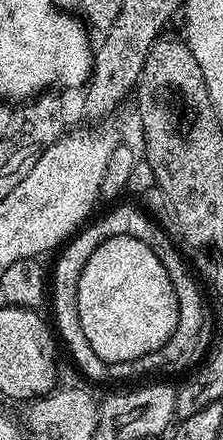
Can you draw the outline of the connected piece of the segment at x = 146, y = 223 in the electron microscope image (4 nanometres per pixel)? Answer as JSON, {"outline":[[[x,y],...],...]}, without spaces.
{"outline":[[[138,205],[137,207],[114,207],[107,215],[96,219],[87,222],[77,234],[66,240],[64,246],[57,252],[58,260],[55,261],[54,271],[52,267],[52,274],[48,279],[48,303],[49,306],[54,306],[52,323],[56,328],[56,335],[61,346],[65,348],[68,345],[68,339],[72,339],[72,335],[84,333],[84,329],[80,327],[76,293],[78,292],[80,273],[84,269],[88,257],[92,257],[92,253],[96,253],[96,249],[100,245],[104,245],[104,241],[117,235],[127,235],[136,237],[136,241],[144,241],[154,251],[157,247],[162,247],[162,264],[164,269],[168,269],[168,277],[172,281],[172,285],[178,288],[178,329],[172,340],[174,353],[179,357],[186,357],[186,354],[193,349],[198,334],[202,331],[202,291],[198,288],[197,281],[190,276],[190,271],[186,268],[181,253],[174,248],[175,240],[173,238],[170,240],[166,236],[166,231],[162,228],[163,224],[159,220],[151,217]]]}

